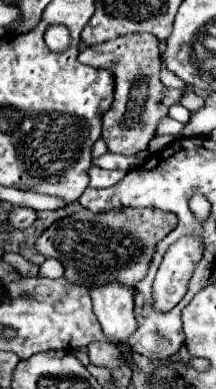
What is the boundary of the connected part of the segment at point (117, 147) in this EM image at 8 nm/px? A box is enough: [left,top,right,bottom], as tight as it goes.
[77,33,193,155]

